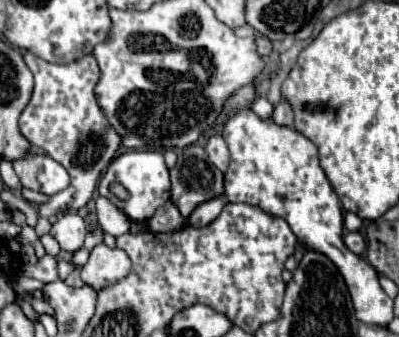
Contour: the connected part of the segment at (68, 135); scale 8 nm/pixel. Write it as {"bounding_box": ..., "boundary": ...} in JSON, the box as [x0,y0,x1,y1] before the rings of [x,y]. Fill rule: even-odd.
{"bounding_box":[20,52,122,216],"boundary":[[[24,52],[24,62],[34,74],[34,92],[20,116],[20,130],[36,148],[46,148],[70,174],[70,186],[50,198],[48,204],[38,206],[38,216],[52,216],[86,206],[98,186],[102,170],[114,160],[116,150],[122,146],[120,134],[112,130],[104,110],[96,102],[96,82],[100,68],[92,54],[72,64],[48,64],[38,56]]]}

